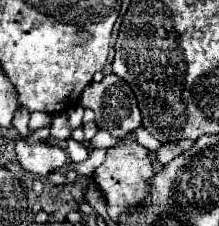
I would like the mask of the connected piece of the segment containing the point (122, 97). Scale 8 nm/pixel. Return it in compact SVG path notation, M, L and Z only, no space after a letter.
M113 73L105 75L99 83L89 83L79 103L81 107L93 109L97 127L115 137L141 127L141 113L131 87Z

